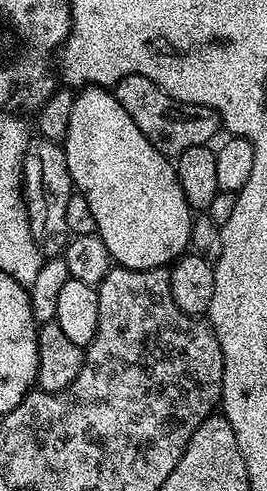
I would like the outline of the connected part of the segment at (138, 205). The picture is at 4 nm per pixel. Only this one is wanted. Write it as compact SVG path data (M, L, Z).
M91 83L86 87L80 88L83 90L78 90L75 93L73 111L69 114L69 131L67 132L67 138L61 143L65 151L71 183L74 192L80 193L85 199L85 203L89 203L89 207L93 211L93 219L97 219L96 234L99 235L105 247L108 248L111 260L116 266L125 269L162 269L178 261L180 257L188 252L191 244L193 210L185 199L185 191L181 191L181 183L175 174L174 164L165 154L157 151L157 147L153 147L153 143L149 143L149 139L145 139L145 135L141 135L141 127L137 127L137 123L133 123L133 119L129 119L129 111L125 111L125 107L121 107L121 103L115 98L114 92L110 88L102 89L101 86L102 84L99 83Z

